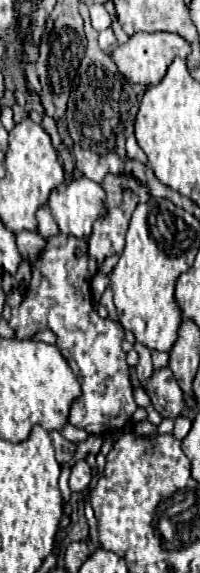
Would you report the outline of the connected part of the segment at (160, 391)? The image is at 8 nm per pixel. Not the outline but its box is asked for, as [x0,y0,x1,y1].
[148,367,184,417]

